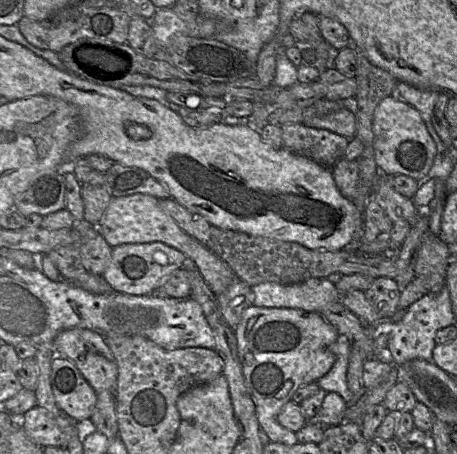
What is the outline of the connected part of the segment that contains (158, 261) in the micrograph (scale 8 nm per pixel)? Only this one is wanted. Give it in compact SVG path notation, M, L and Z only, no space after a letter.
M162 242L127 243L115 246L102 277L113 292L131 295L149 295L174 271L186 266L187 257L178 249Z

